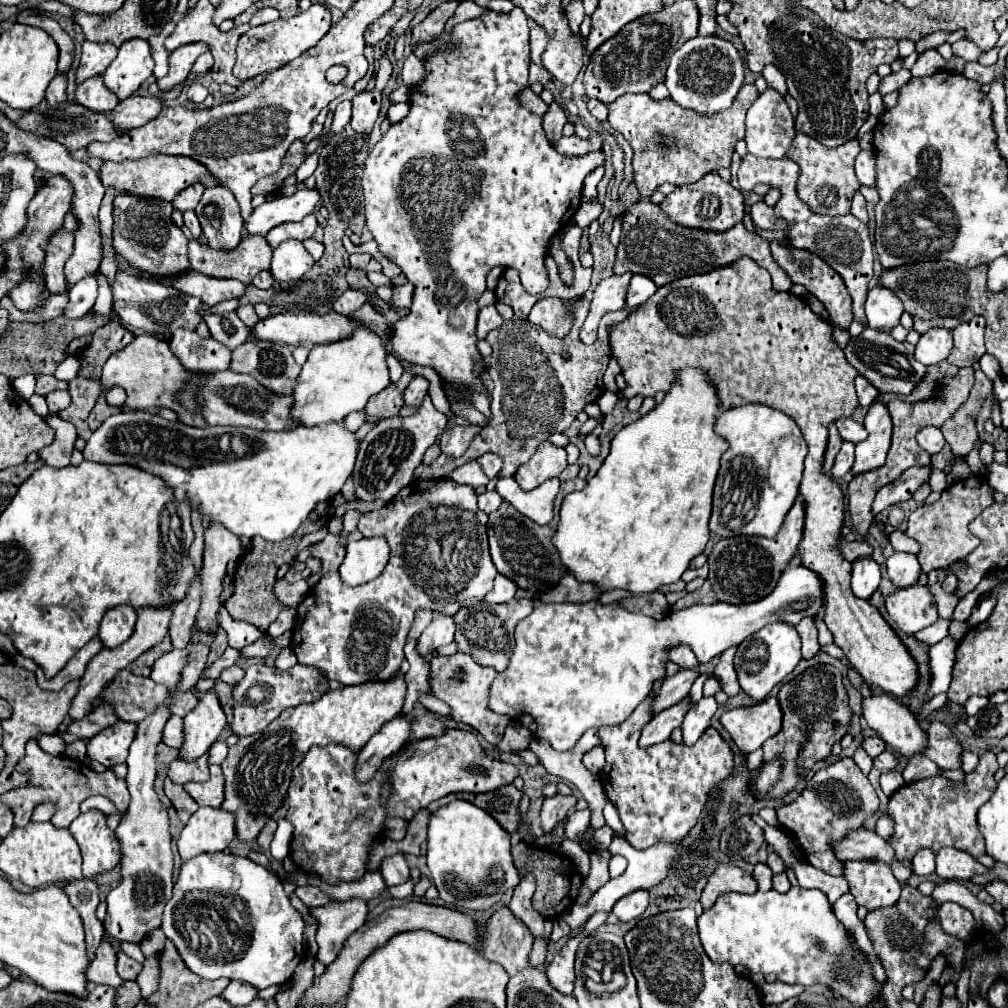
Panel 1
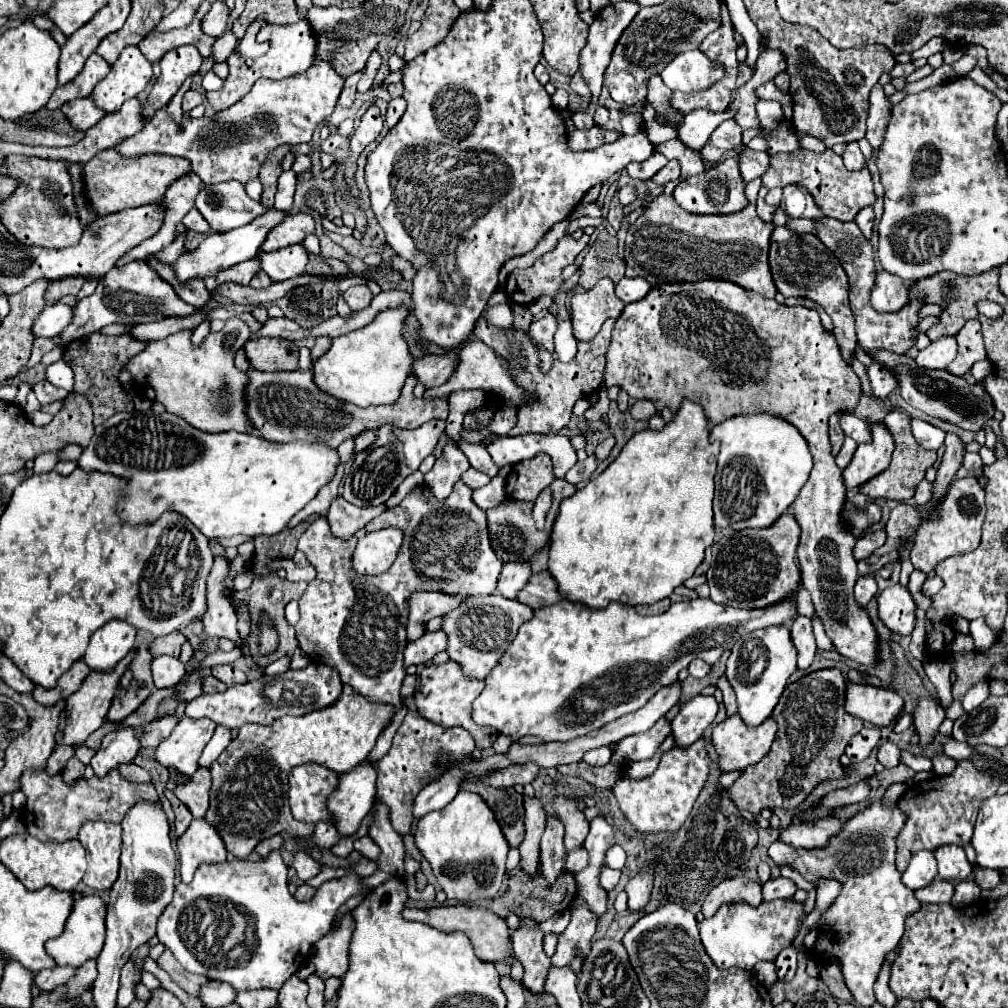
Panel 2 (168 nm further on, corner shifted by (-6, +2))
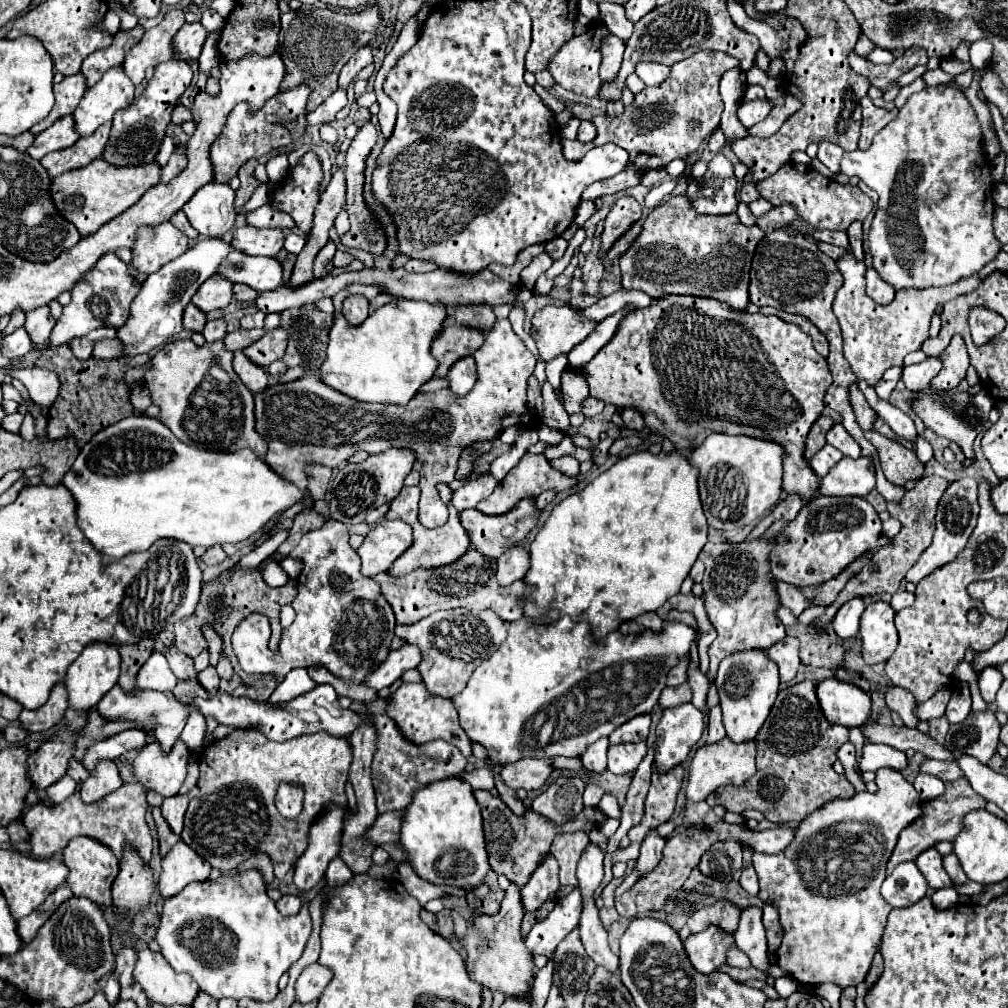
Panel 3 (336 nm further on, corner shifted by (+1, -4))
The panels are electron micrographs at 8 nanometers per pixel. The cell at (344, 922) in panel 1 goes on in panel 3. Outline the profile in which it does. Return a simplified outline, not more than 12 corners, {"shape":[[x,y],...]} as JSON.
{"shape":[[317,962],[295,982],[295,1002],[317,1000],[329,984],[329,970]]}

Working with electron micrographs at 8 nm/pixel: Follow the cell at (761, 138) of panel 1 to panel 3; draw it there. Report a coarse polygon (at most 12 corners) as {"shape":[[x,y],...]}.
{"shape":[[763,100],[741,102],[737,118],[753,126],[767,118],[773,104]]}

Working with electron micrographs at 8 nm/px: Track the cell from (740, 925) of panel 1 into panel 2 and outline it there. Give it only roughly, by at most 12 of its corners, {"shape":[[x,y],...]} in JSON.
{"shape":[[804,902],[722,904],[700,922],[718,968],[792,946]]}

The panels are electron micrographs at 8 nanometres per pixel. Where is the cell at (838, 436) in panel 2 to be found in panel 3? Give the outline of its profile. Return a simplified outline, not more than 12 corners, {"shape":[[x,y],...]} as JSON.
{"shape":[[819,416],[805,442],[805,458],[827,444],[825,434],[835,422]]}

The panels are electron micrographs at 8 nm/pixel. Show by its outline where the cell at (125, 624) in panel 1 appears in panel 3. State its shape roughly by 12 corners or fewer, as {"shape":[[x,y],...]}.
{"shape":[[87,646],[65,674],[69,708],[93,710],[117,684],[117,646]]}

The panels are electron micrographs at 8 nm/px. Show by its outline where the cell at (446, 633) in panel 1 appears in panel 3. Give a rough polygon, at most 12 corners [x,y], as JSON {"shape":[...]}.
{"shape":[[415,646],[393,650],[361,684],[381,690],[409,668],[421,654]]}

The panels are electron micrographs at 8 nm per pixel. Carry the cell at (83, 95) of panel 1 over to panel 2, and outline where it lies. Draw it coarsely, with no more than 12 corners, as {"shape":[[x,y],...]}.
{"shape":[[92,96],[70,100],[62,106],[74,128],[88,130],[104,110]]}

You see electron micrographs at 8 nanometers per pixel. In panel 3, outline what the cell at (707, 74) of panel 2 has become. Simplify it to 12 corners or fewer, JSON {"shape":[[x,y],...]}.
{"shape":[[639,62],[635,74],[647,86],[659,86],[669,76],[669,66]]}

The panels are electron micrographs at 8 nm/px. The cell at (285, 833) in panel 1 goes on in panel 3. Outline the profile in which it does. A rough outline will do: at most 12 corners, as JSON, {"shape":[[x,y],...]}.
{"shape":[[257,870],[191,882],[157,942],[213,998],[273,1000],[311,934]]}

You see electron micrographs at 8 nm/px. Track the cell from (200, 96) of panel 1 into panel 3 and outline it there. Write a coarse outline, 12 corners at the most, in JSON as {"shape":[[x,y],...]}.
{"shape":[[183,104],[173,110],[171,122],[181,126],[187,120],[193,120],[191,110]]}

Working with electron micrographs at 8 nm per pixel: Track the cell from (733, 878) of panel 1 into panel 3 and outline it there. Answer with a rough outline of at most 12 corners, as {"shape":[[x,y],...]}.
{"shape":[[717,902],[693,912],[687,920],[691,934],[711,924],[727,934],[737,930],[737,906]]}

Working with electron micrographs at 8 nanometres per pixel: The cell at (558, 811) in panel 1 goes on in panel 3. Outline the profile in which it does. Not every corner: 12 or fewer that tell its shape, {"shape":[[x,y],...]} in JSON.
{"shape":[[545,858],[521,888],[525,912],[535,912],[559,888],[559,866]]}

